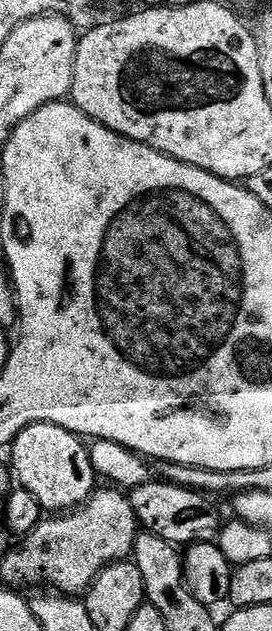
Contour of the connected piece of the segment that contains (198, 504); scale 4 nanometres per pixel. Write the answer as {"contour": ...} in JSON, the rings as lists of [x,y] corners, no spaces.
{"contour":[[[152,482],[130,489],[135,519],[146,531],[176,546],[190,546],[196,542],[211,542],[219,535],[219,512],[202,491],[172,482]]]}

